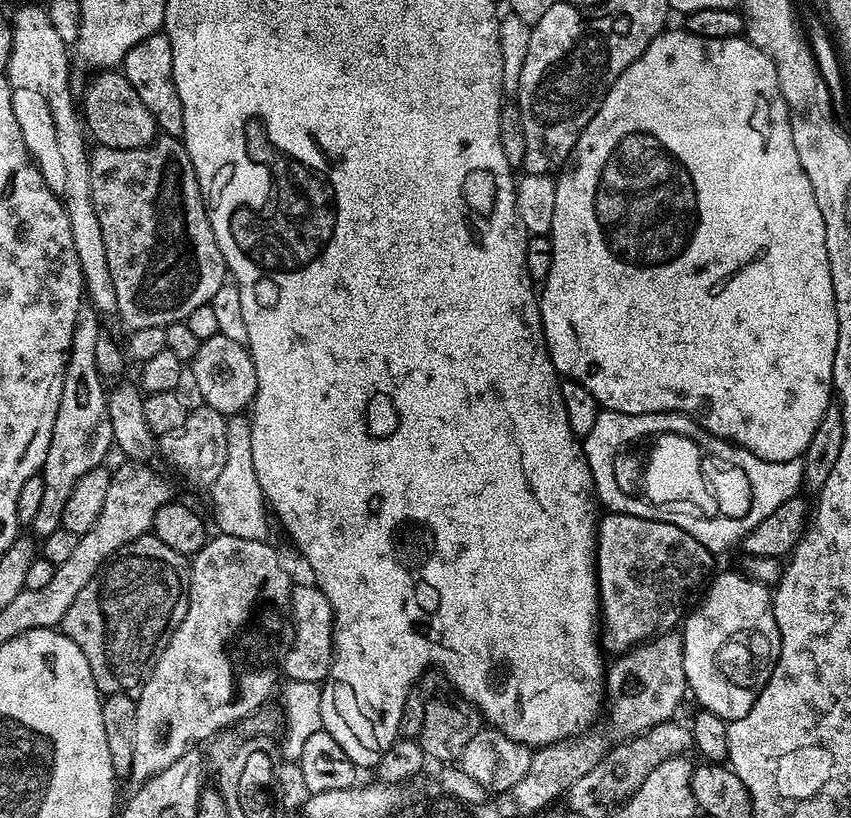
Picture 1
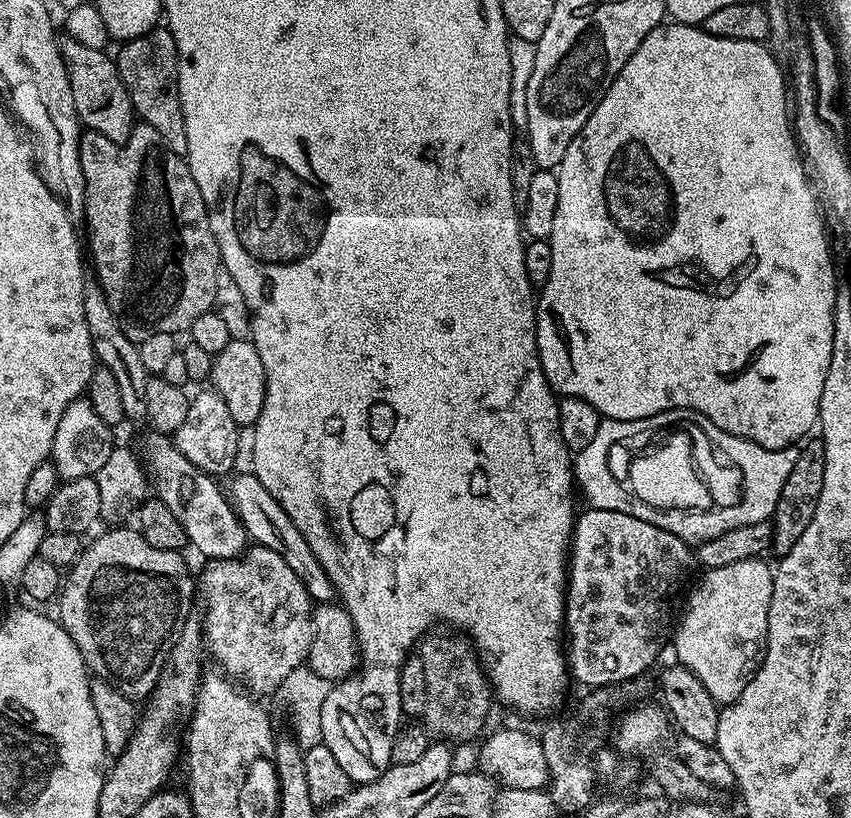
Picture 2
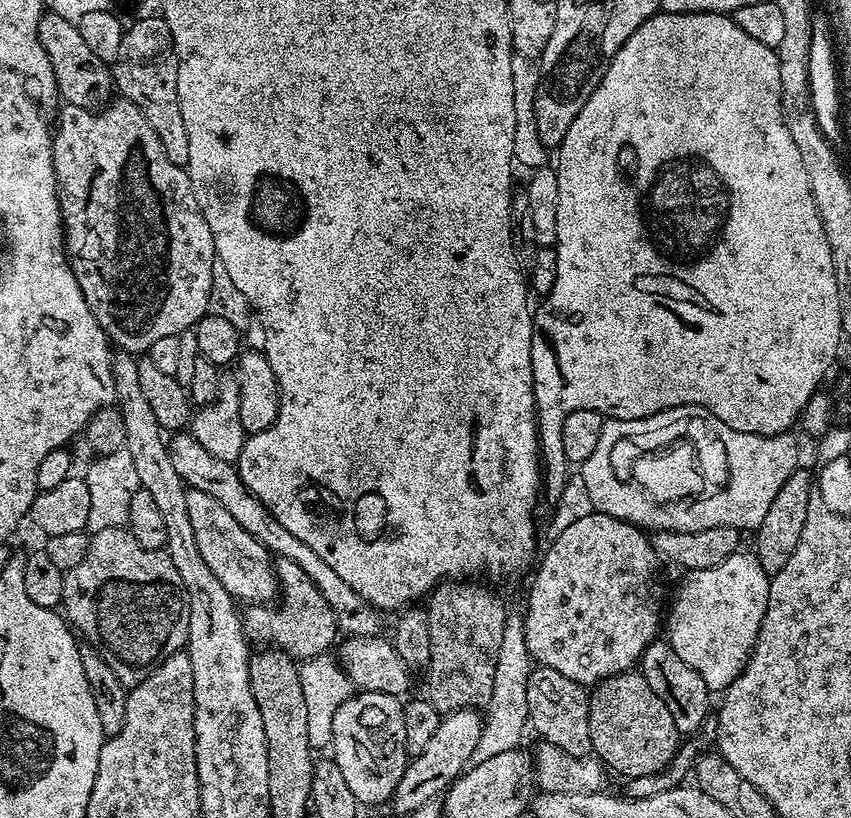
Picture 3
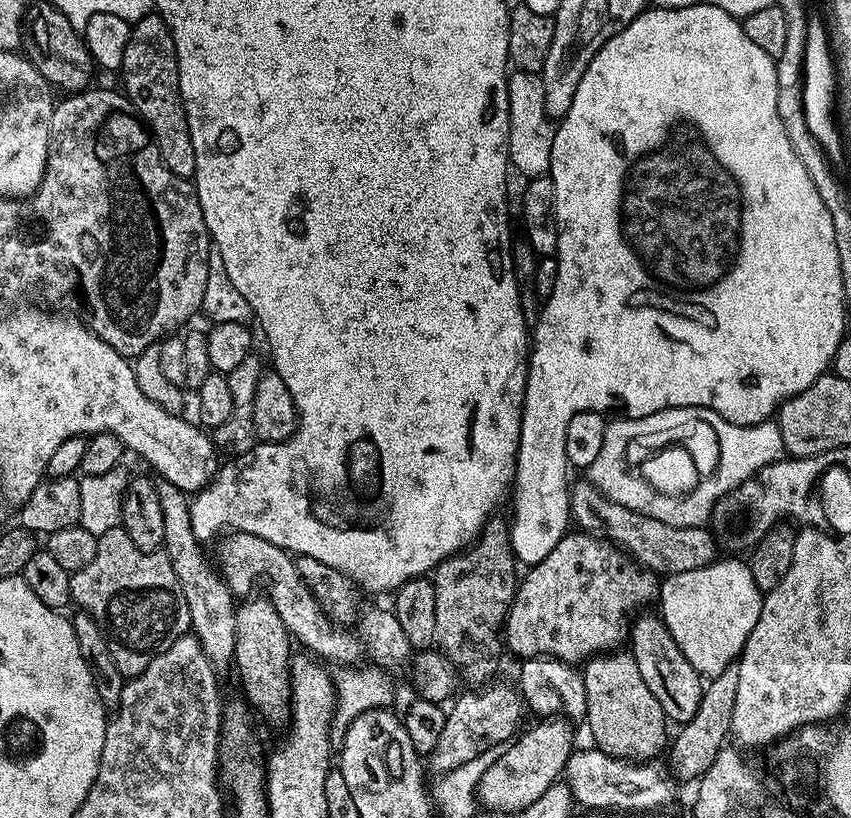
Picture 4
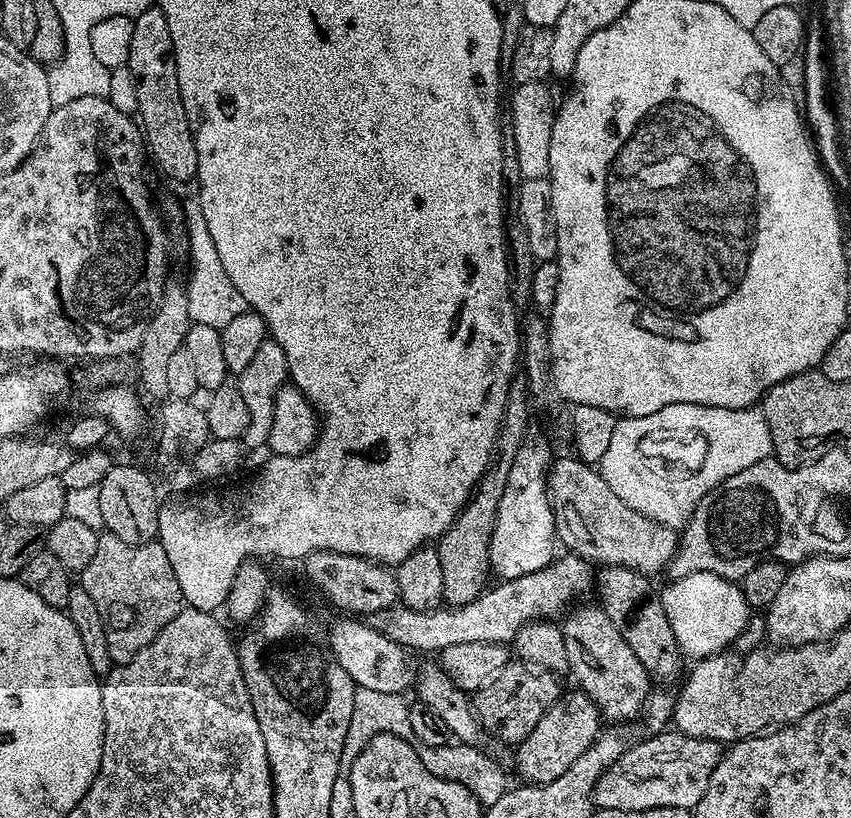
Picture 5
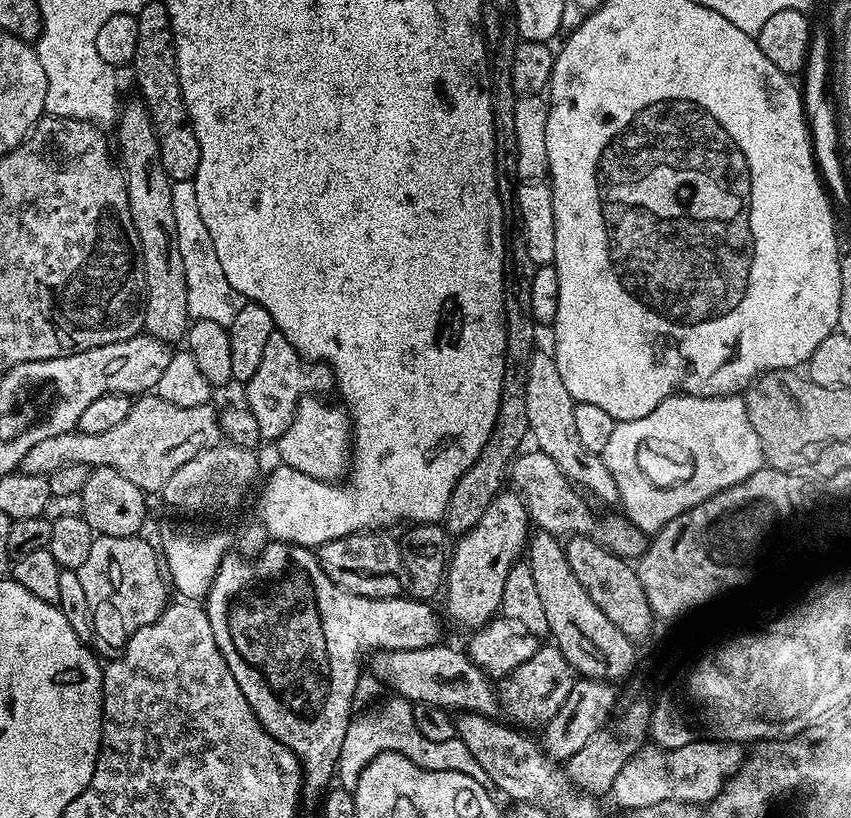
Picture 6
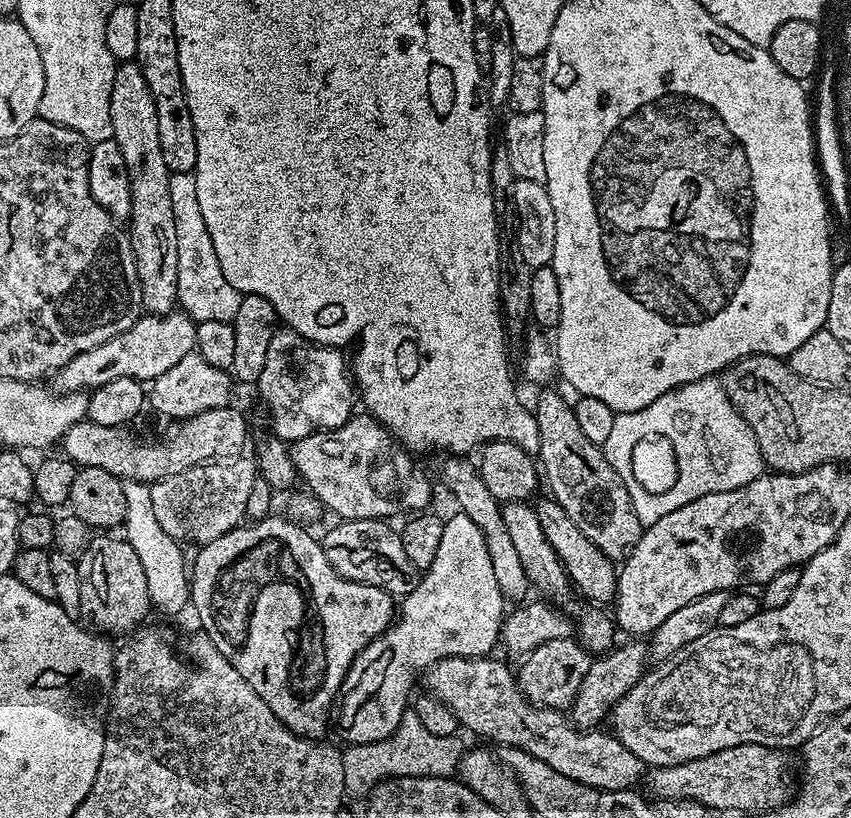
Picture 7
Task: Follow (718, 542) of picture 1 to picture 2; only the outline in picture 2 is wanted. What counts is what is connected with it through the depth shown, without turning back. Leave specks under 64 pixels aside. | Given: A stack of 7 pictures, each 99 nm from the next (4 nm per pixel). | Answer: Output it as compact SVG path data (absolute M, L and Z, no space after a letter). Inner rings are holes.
M675 408L669 412L654 414L650 418L642 418L641 420L609 420L604 418L601 419L600 425L598 426L598 434L594 434L594 439L587 444L586 450L575 453L574 484L578 489L579 495L583 497L583 499L585 496L588 508L630 512L634 518L642 518L642 522L650 522L650 526L658 526L662 530L674 534L674 538L682 538L682 542L686 542L690 546L695 546L702 542L710 542L710 538L718 538L718 534L726 534L726 530L734 530L734 526L750 526L750 522L762 522L763 520L771 521L775 514L775 507L778 504L779 495L782 492L782 486L785 485L786 478L789 477L790 470L794 467L794 462L797 462L800 451L801 449L796 446L770 450L766 446L758 446L746 438L738 438L734 434L726 434L721 428L714 426L714 422L710 422L710 418L706 418L706 414L698 414L689 408ZM690 418L696 420L696 424L703 426L704 432L708 432L708 436L712 436L716 440L716 444L720 444L720 448L724 448L724 452L728 452L730 455L736 456L736 460L740 460L740 468L744 468L744 480L748 480L748 496L744 496L744 504L740 504L740 508L732 508L728 512L712 512L712 516L678 514L675 510L670 514L661 514L659 510L654 510L650 506L646 506L645 503L634 501L631 492L627 492L624 496L604 496L604 494L608 494L608 492L616 492L616 490L612 490L614 486L608 484L614 472L614 469L608 465L608 451L610 451L619 440L628 440L632 435L636 436L640 434L642 426L649 427L652 424L668 424L668 420L688 420Z

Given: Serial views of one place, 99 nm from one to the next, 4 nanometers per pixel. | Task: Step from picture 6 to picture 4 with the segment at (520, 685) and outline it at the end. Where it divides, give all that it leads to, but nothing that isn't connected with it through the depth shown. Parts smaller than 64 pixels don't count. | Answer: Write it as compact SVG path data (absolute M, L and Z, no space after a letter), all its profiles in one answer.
M491 684L484 686L489 686L489 688L484 688L481 692L468 692L465 696L460 697L457 695L451 701L452 709L449 707L446 712L446 726L442 726L442 735L438 737L438 746L434 746L430 757L430 763L432 763L436 774L454 772L458 766L478 758L486 750L507 745L521 731L520 719L526 716L526 705L519 691L513 685L511 688L508 684Z

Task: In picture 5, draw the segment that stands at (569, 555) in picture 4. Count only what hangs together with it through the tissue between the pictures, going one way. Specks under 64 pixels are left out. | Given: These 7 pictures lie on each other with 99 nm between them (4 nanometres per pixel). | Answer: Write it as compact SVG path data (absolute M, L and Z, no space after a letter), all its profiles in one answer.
M579 554L571 555L564 556L561 560L560 557L553 559L552 563L542 570L534 570L534 574L497 583L497 588L489 587L469 604L456 607L439 606L428 612L397 606L371 613L370 623L373 628L380 629L385 636L402 645L405 650L417 648L420 652L436 654L440 649L454 646L458 642L511 645L524 625L534 620L551 621L556 618L552 616L563 617L570 606L577 603L575 600L579 596L593 591L593 565Z

